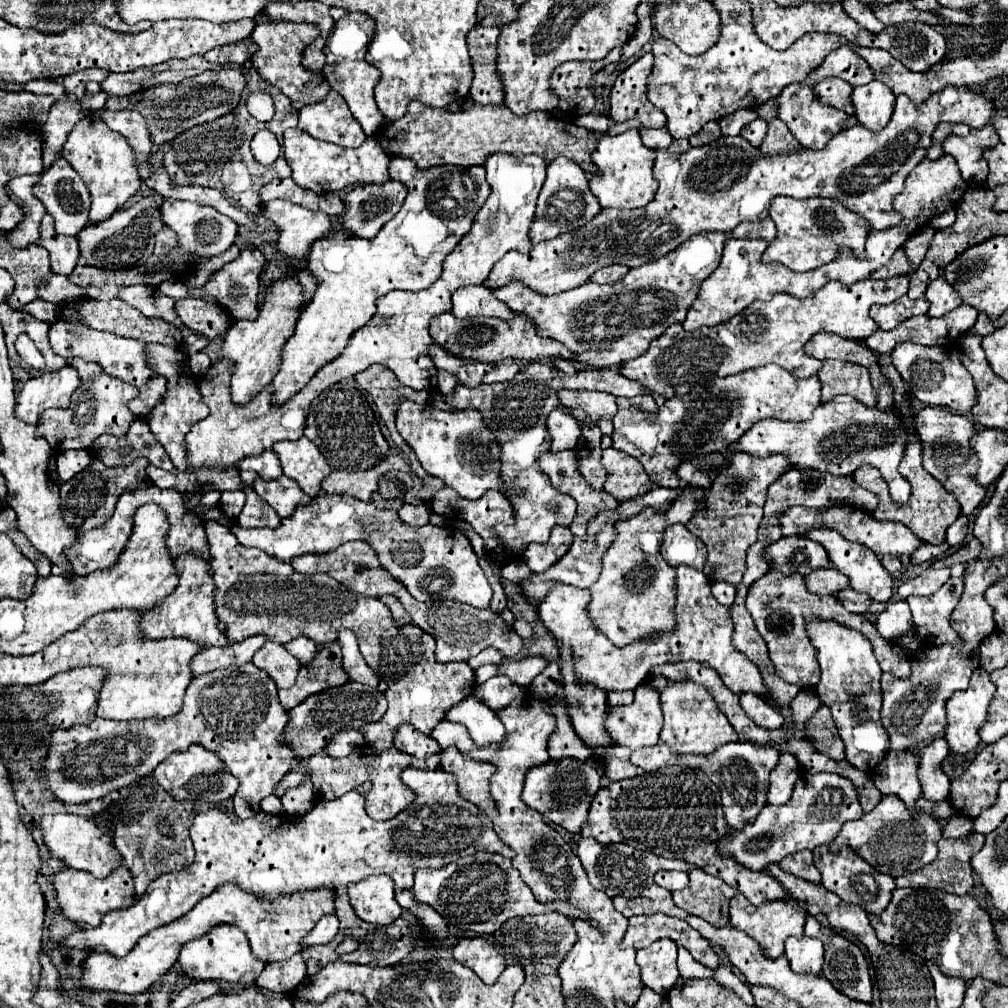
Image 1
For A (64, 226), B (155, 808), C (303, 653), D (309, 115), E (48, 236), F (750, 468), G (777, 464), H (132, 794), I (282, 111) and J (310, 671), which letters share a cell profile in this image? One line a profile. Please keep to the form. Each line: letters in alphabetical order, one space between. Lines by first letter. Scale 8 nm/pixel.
A
B H
C
D
E
F G
I
J

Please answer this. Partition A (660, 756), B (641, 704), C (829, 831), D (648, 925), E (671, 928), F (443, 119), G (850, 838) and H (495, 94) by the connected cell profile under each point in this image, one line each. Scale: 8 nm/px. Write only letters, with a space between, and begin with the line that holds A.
A
B
C
D E
F
G
H

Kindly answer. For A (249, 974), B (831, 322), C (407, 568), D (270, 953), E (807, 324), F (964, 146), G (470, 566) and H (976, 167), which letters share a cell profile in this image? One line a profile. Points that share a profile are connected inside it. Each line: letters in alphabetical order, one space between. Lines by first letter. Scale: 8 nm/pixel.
A
B E
C G
D
F H

